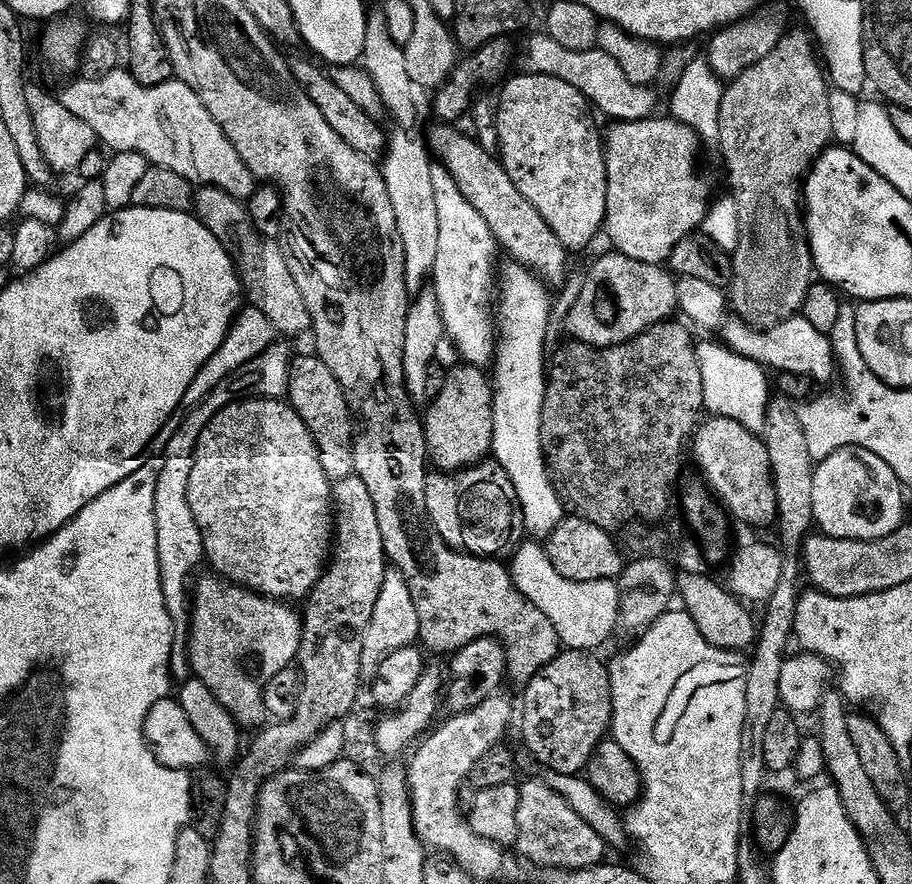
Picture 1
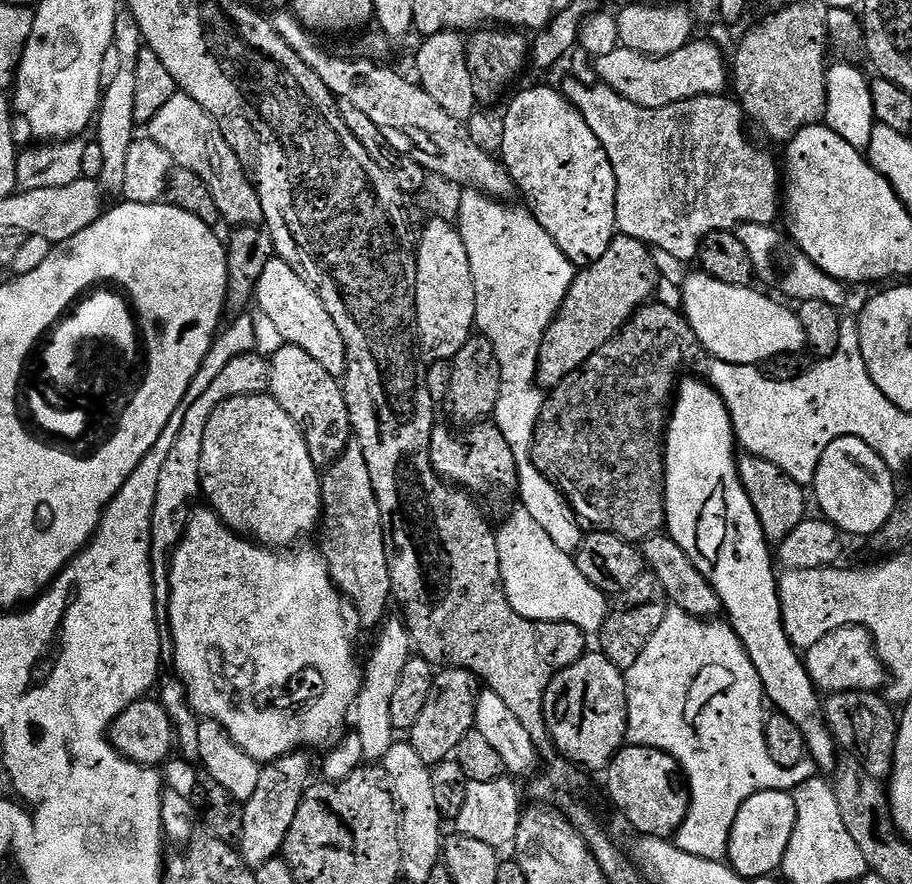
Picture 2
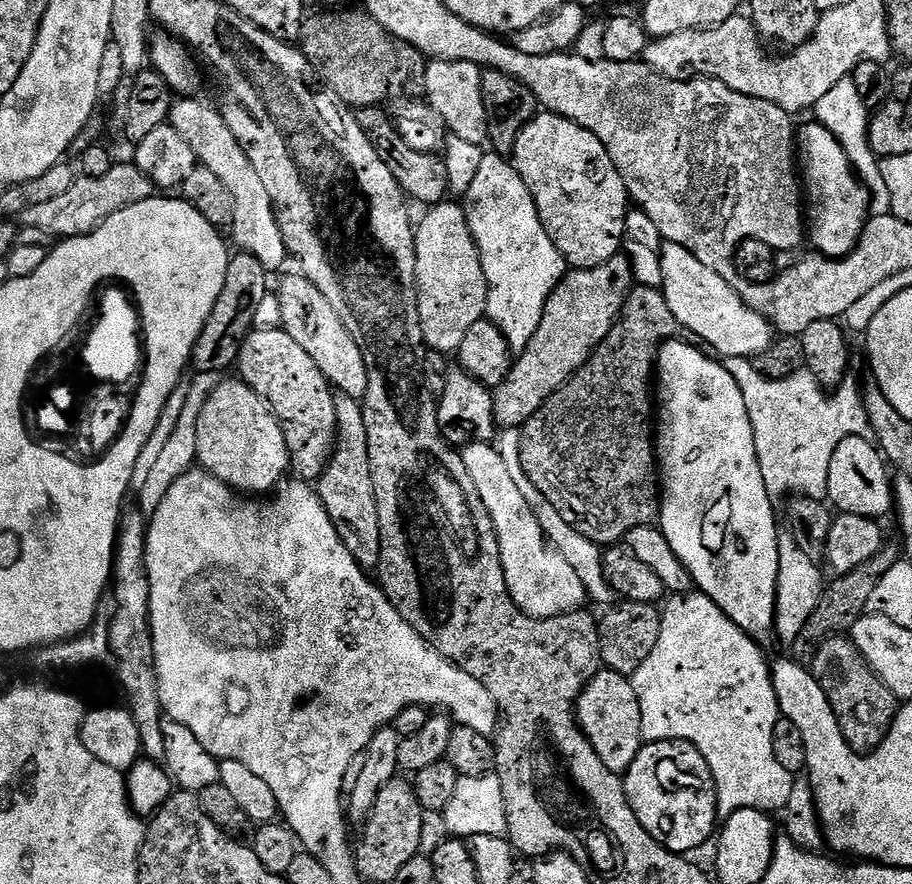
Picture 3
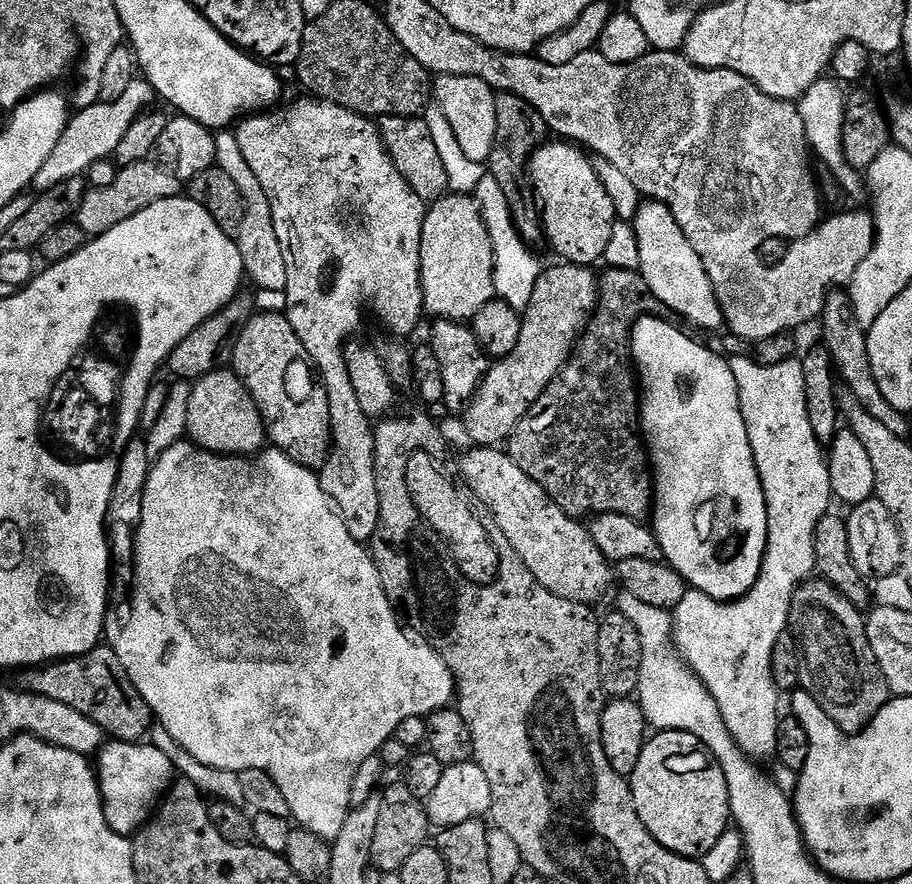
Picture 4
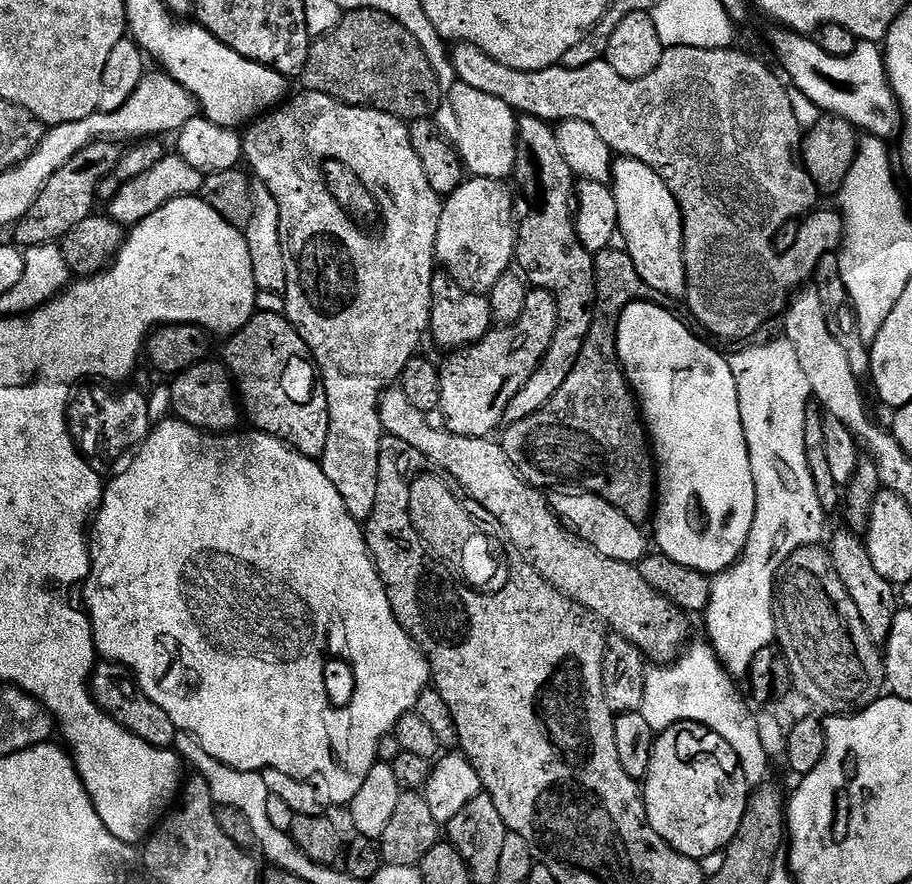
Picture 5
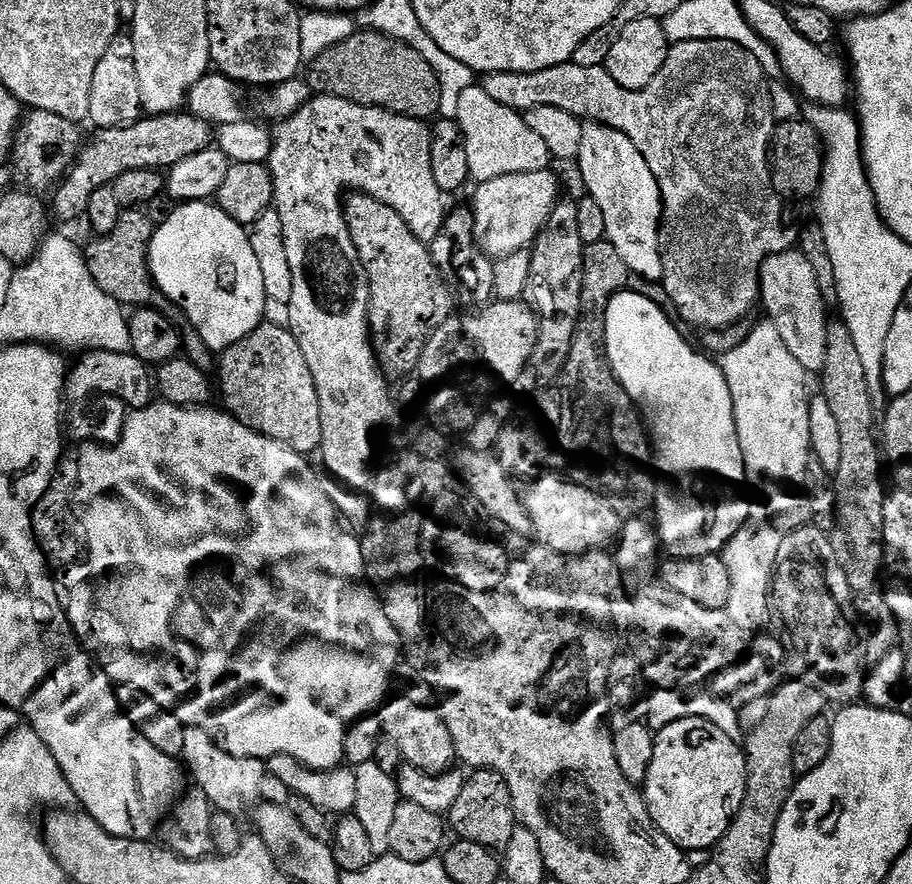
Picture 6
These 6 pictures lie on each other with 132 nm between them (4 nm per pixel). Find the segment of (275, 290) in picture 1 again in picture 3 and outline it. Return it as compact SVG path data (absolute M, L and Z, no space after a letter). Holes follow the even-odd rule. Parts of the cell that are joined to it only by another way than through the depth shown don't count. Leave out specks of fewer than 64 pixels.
M302 274L288 276L280 284L280 320L283 330L314 358L318 370L327 378L329 384L339 395L347 396L349 401L363 401L368 385L368 367L366 358L362 358L362 350L358 342L346 330L342 318L338 318L338 310L322 298L322 290L314 286Z

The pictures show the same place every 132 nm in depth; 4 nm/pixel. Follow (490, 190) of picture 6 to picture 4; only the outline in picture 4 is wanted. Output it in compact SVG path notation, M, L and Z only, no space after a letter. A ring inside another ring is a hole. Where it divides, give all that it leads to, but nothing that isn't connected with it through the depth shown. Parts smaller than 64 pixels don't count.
M445 194L424 213L420 238L420 285L424 291L424 311L432 318L471 321L482 306L493 299L493 253L483 214L471 195Z

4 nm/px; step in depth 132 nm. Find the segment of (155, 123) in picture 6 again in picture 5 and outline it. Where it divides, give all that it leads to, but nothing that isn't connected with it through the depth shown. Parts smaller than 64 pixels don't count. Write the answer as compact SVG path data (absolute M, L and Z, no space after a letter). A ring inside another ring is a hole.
M95 140L78 150L78 154L74 154L74 158L70 158L70 162L66 162L66 166L62 166L62 170L58 170L58 174L54 174L50 182L46 182L46 190L38 194L34 206L30 206L20 223L15 225L15 243L24 250L43 244L56 244L66 234L70 234L70 230L74 230L78 222L93 215L95 208L92 207L97 207L98 204L98 186L102 186L102 178L115 173L121 151L121 145L115 140Z

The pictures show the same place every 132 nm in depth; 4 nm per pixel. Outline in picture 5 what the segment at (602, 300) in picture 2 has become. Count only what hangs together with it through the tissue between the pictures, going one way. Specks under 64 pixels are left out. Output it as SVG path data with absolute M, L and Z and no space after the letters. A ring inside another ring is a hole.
M532 288L526 298L526 310L522 310L522 318L516 325L493 327L492 331L485 334L478 343L471 344L469 348L453 351L449 355L452 357L445 364L439 365L440 381L442 382L442 398L439 409L445 415L445 428L466 438L491 437L492 431L496 427L499 429L504 424L506 406L510 406L514 394L520 392L522 383L520 368L526 367L525 369L527 369L529 367L527 358L520 356L520 348L524 352L532 352L535 348L547 349L556 333L557 323L556 299L546 290Z

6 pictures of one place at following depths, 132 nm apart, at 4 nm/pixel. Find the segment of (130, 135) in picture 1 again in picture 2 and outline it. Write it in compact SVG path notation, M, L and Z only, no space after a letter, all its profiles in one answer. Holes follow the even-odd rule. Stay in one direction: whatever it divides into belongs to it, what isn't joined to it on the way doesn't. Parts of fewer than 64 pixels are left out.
M178 94L154 114L154 118L146 125L147 135L158 146L165 148L172 156L173 161L179 167L190 170L202 178L202 182L208 184L208 189L214 194L214 202L218 202L218 210L225 221L229 220L232 226L260 226L264 224L264 215L262 214L262 202L255 199L251 191L248 192L231 192L230 189L224 188L220 181L220 168L216 164L208 164L208 159L212 156L212 151L216 147L216 156L220 160L229 159L230 152L227 147L221 146L222 137L214 121L186 95Z

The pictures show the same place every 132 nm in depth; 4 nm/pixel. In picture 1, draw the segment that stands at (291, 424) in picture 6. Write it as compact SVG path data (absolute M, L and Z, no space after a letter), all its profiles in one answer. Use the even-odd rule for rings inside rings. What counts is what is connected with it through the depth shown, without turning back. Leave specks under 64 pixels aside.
M315 354L297 355L293 359L292 373L288 378L286 400L310 430L316 449L320 452L322 470L328 475L329 481L335 482L346 475L351 475L354 470L352 466L354 417L338 378L330 374L330 366L326 366L326 362L322 362Z

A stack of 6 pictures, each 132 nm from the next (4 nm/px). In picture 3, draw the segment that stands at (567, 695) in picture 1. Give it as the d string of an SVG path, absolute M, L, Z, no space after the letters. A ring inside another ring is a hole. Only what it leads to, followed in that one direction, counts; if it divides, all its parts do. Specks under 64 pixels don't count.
M601 670L596 673L596 677L576 699L576 721L580 723L584 737L598 758L602 758L606 770L617 774L628 771L645 743L642 734L642 706L638 702L638 694L634 694L631 679L617 672Z

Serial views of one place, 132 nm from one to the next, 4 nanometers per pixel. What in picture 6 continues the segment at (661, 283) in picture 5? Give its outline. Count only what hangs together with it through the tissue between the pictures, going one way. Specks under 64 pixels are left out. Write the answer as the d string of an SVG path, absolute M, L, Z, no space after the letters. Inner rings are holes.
M588 122L582 130L582 146L578 157L580 176L584 179L587 195L602 206L606 217L604 231L608 243L622 254L626 266L635 277L653 282L664 279L664 254L662 251L662 217L664 200L660 196L660 187L646 166L646 158L618 130L605 124Z

